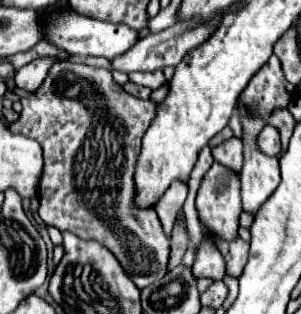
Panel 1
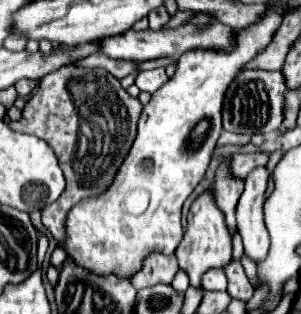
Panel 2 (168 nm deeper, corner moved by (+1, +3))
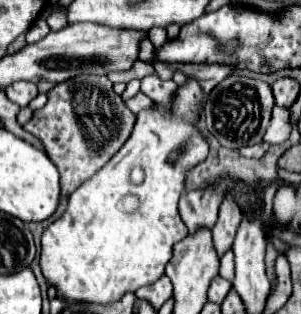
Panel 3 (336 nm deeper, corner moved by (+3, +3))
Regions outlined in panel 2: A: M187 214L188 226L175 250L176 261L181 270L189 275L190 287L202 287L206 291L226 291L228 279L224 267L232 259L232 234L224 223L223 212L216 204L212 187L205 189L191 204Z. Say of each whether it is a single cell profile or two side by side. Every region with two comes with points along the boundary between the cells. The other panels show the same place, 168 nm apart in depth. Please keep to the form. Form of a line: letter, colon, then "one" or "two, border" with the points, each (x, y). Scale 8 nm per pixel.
A: two, border (223, 268), (210, 268), (201, 277), (200, 286)

